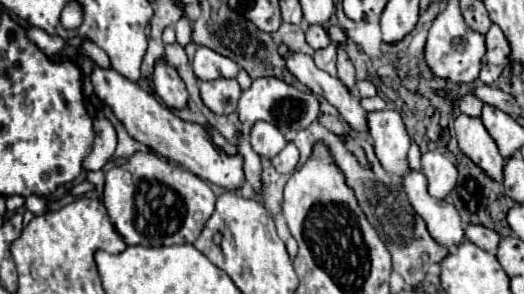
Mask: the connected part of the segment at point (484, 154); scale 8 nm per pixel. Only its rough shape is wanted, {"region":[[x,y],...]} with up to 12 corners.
{"region":[[458,115],[460,151],[502,183],[504,159],[482,121]]}

